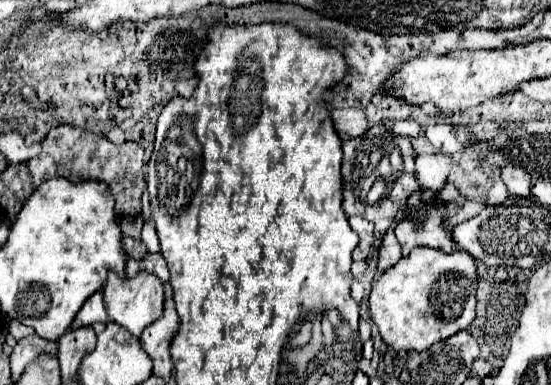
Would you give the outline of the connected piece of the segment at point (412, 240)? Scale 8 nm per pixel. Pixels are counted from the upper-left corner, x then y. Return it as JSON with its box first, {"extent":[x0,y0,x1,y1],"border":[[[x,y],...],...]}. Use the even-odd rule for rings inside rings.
{"extent":[395,188,453,256],"border":[[[425,188],[409,198],[405,208],[407,218],[395,226],[395,236],[401,244],[403,256],[409,256],[417,246],[437,248],[443,252],[453,250],[453,240],[449,240],[449,232],[443,230],[445,204],[439,204],[435,196],[433,190]]]}

